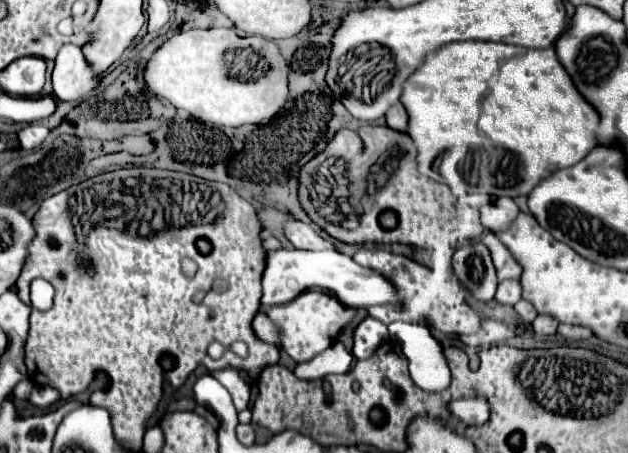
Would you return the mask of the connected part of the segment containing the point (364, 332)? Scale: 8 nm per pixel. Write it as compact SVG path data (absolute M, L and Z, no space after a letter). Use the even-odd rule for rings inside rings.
M365 318L355 330L355 344L353 344L355 358L357 360L369 358L383 340L387 340L387 326L375 318Z

